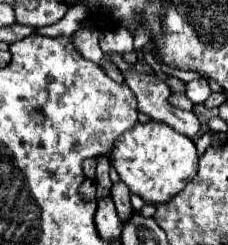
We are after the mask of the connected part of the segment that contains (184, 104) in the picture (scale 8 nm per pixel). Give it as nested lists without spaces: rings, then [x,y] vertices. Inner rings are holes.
[[[172,93],[169,96],[169,102],[170,104],[172,104],[173,106],[176,106],[178,108],[187,110],[187,111],[192,111],[194,105],[193,103],[191,103],[191,101],[189,101],[189,99],[187,98],[187,96],[183,93]]]

